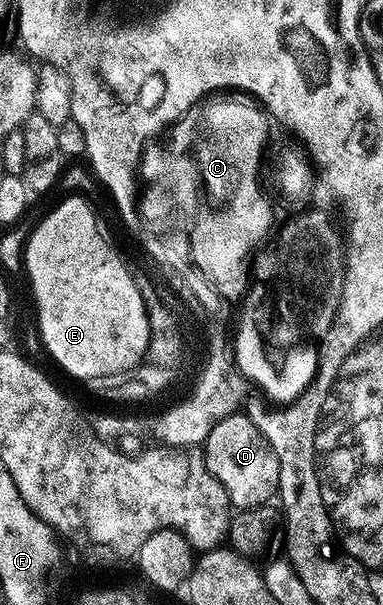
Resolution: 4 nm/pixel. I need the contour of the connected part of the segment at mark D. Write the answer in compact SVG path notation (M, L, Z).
M239 411L220 419L212 431L208 431L204 442L204 456L208 471L228 491L228 499L235 510L255 509L275 500L280 483L280 459L272 451L272 443L247 417Z

